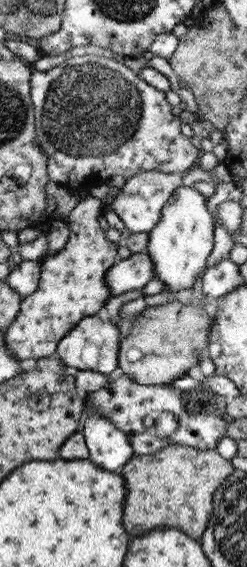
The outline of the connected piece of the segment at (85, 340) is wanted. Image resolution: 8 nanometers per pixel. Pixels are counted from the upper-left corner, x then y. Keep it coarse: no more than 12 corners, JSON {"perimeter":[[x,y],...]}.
{"perimeter":[[85,315],[56,345],[76,371],[118,372],[119,330]]}

